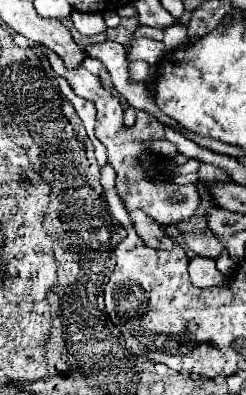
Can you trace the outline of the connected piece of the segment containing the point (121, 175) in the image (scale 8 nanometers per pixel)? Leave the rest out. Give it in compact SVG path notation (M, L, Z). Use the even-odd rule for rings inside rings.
M75 68L75 70L63 70L61 76L71 84L73 92L81 98L91 100L97 106L97 124L95 124L95 136L97 140L107 148L107 162L117 172L117 194L121 196L127 210L143 210L151 218L155 218L159 224L175 224L181 220L187 220L193 216L195 208L199 206L199 194L193 184L187 186L175 186L171 182L151 182L151 178L167 178L163 160L153 154L147 148L147 140L163 140L165 126L157 122L151 114L137 111L137 124L133 128L123 126L123 108L121 102L101 86L99 76L91 74L89 70Z

